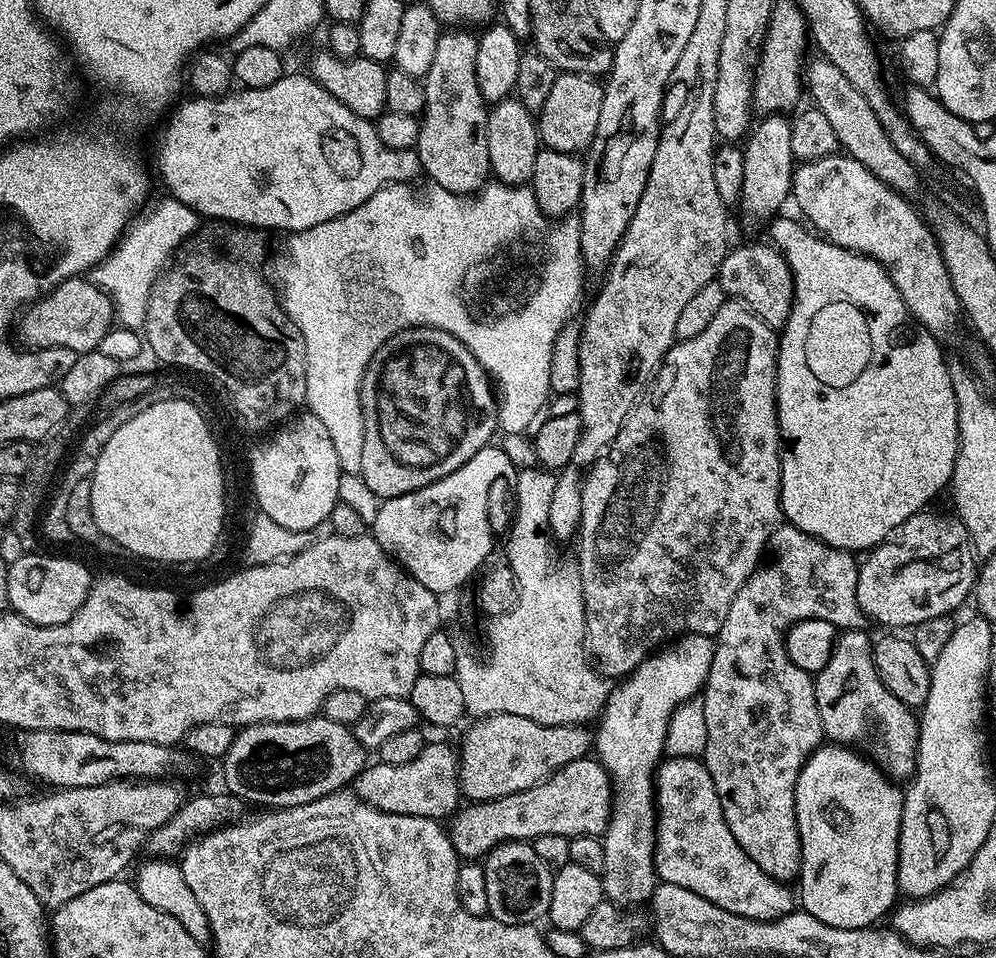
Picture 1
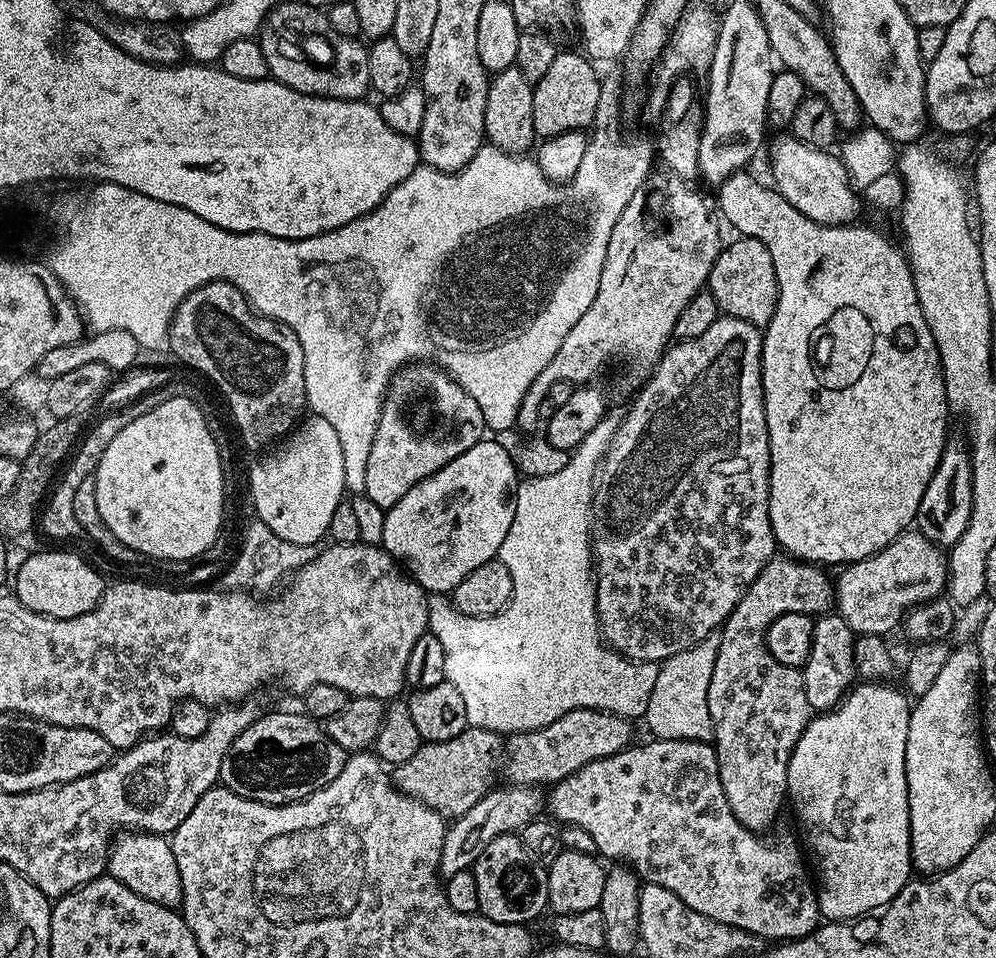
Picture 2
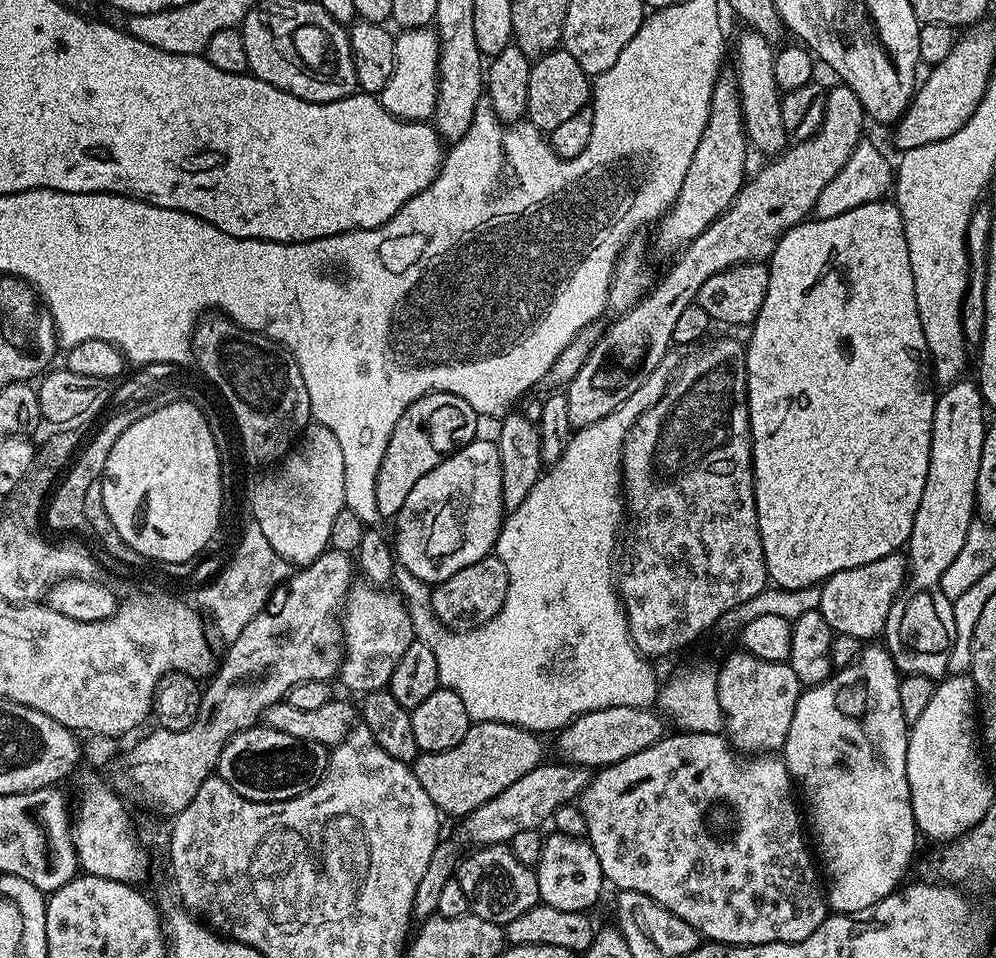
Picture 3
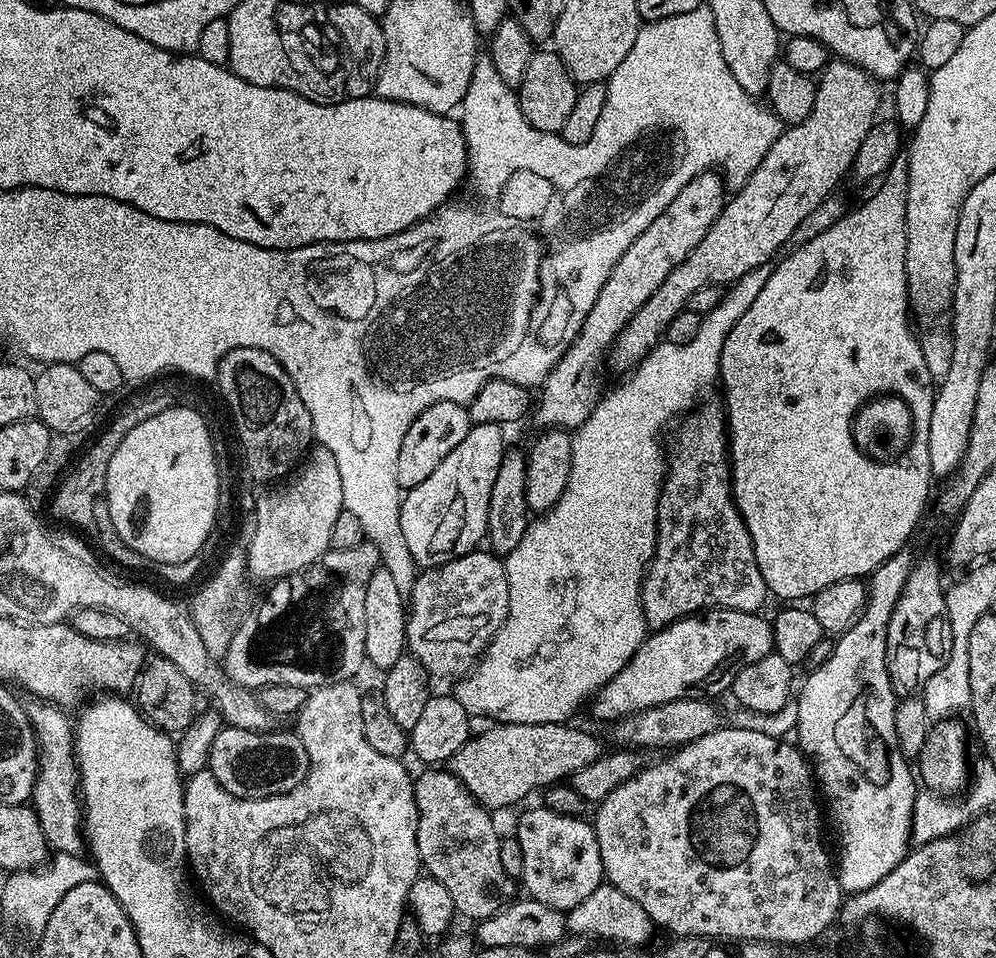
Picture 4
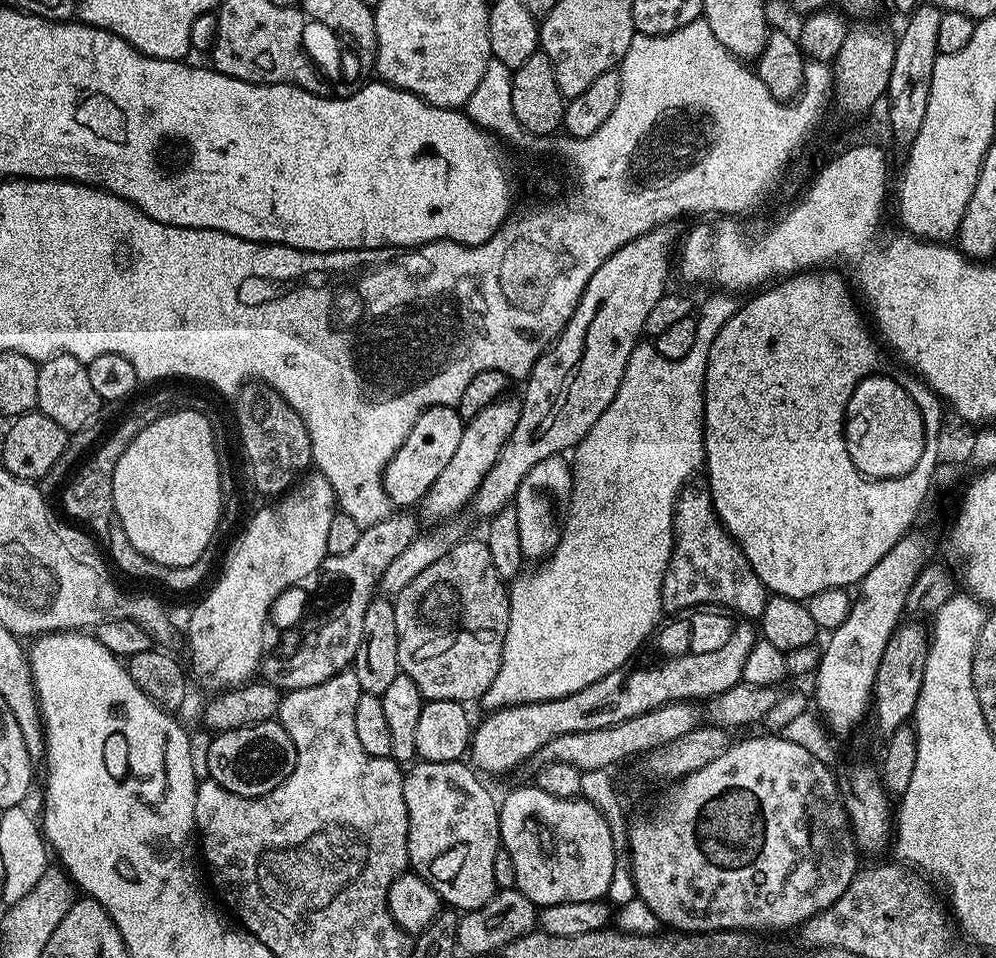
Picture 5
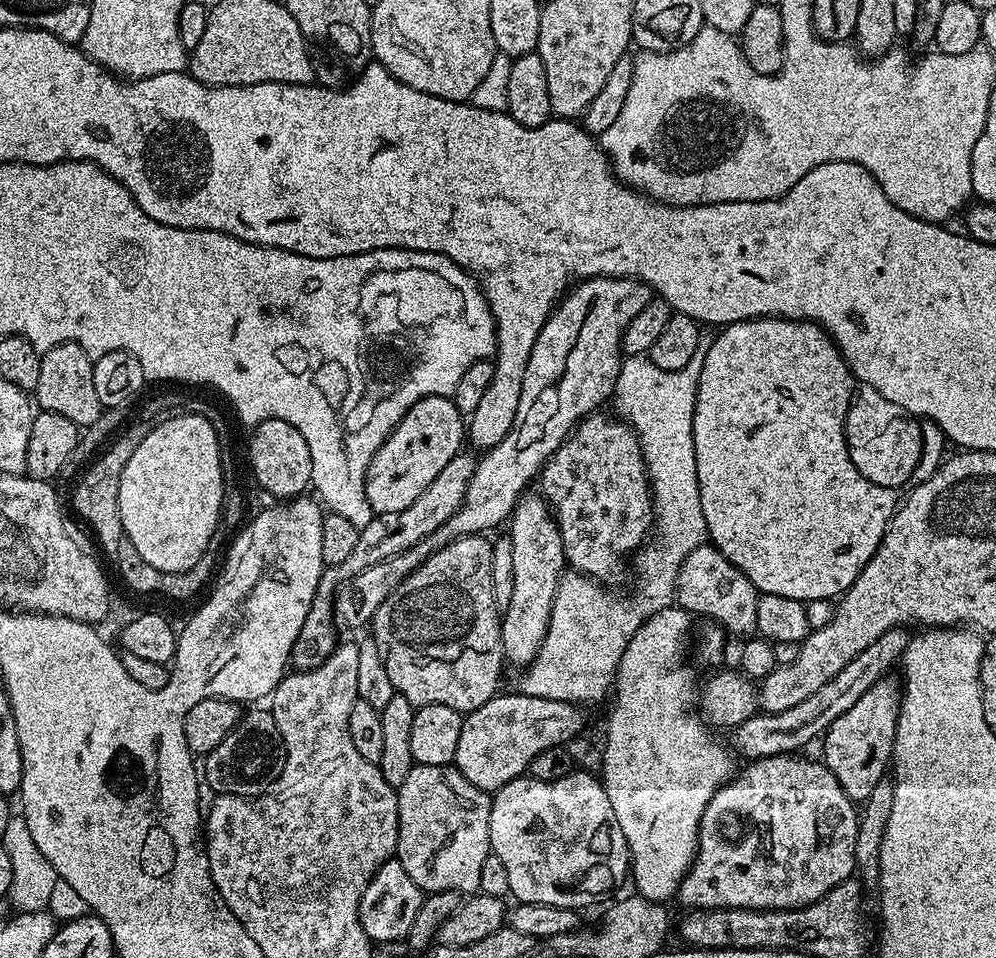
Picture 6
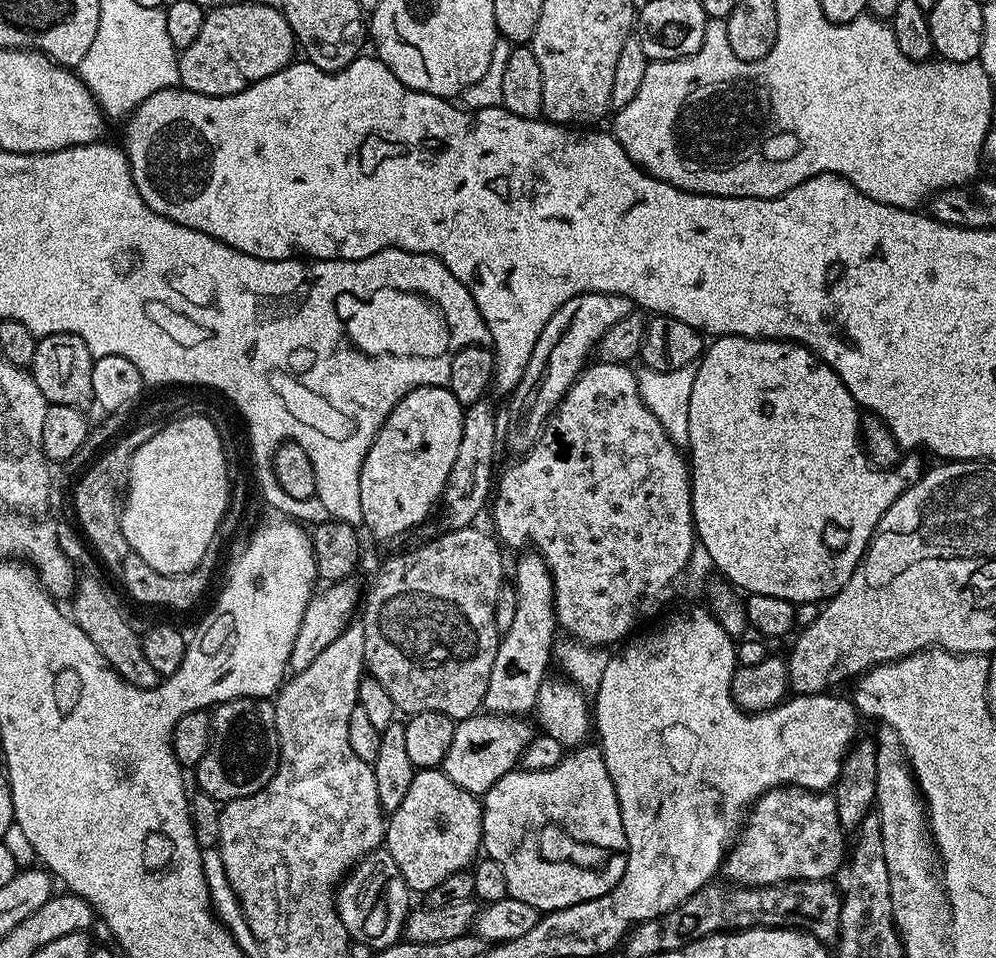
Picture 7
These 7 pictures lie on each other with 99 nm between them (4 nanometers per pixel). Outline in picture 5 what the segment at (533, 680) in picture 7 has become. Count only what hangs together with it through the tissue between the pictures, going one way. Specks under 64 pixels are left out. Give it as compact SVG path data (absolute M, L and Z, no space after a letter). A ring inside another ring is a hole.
M563 455L542 458L542 462L532 467L526 478L522 478L522 486L518 486L516 491L514 507L518 514L518 538L522 542L521 552L525 561L540 562L551 556L564 533L564 518L568 515L572 499L573 469L573 465L564 459Z

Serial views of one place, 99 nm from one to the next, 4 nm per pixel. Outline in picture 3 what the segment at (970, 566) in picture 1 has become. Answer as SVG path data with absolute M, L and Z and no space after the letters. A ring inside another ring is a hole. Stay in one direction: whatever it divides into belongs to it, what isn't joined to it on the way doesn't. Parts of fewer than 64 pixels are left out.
M892 553L866 566L839 571L823 582L818 611L837 635L864 642L875 639L883 633L890 606L906 581L907 559L901 553Z

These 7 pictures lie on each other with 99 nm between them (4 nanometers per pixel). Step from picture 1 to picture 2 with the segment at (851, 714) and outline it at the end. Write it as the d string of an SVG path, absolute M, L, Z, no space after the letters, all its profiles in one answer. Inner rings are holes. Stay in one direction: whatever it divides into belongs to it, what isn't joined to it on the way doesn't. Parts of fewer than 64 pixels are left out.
M820 614L815 617L810 658L806 658L802 671L806 686L806 702L817 713L835 708L844 699L846 690L853 687L857 679L854 666L855 645L856 636L853 630L839 614Z

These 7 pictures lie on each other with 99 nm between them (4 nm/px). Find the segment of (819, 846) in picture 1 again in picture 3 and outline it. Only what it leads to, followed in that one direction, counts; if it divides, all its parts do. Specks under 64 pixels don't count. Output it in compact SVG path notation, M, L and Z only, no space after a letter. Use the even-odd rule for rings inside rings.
M880 642L869 643L861 647L854 663L835 669L821 684L801 691L790 734L786 734L782 759L799 791L801 788L808 799L806 816L812 819L812 832L820 843L826 899L836 914L866 910L866 906L874 906L874 902L882 902L882 898L897 891L916 852L918 833L906 778L910 721L902 714L902 702L898 699L901 679L887 647Z

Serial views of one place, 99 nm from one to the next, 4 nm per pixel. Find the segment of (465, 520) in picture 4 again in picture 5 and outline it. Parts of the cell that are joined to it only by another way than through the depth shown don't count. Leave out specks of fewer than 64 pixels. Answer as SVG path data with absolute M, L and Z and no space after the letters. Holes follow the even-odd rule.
M497 398L486 406L486 410L474 414L474 418L465 423L462 430L462 439L458 442L458 450L454 450L454 458L450 458L450 462L446 462L446 470L442 470L442 474L438 474L438 478L434 478L434 486L430 486L428 493L424 495L422 501L422 509L424 508L424 516L428 522L447 522L453 518L459 517L463 508L467 509L472 503L472 497L476 495L480 489L482 478L486 478L486 474L490 470L490 466L494 466L494 462L498 458L498 454L502 454L502 446L506 446L506 442L510 438L510 434L514 434L514 426L518 426L518 414L520 413L520 400L504 400L508 398Z

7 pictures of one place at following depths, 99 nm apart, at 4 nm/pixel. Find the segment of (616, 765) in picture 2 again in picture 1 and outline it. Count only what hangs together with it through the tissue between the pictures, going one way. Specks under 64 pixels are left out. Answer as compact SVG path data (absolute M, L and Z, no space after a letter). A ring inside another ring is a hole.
M671 756L661 759L655 774L656 782L656 803L658 805L658 827L656 829L656 874L663 883L673 884L674 886L686 886L686 890L694 890L694 894L702 894L702 898L706 898L710 902L714 902L714 906L722 906L722 910L730 910L730 914L738 914L742 918L750 918L751 920L777 920L786 914L794 911L798 904L798 896L795 891L792 892L787 883L782 880L775 880L770 874L762 870L762 866L758 866L758 862L754 862L754 858L750 858L750 854L746 854L746 850L742 850L742 846L738 846L738 838L734 838L734 834L730 834L730 826L726 826L726 818L722 814L722 802L718 798L718 790L714 790L714 778L710 778L710 770L704 765L703 759L697 756ZM595 758L575 760L562 766L552 776L547 776L542 782L530 786L526 790L518 790L518 794L506 794L497 800L482 800L469 803L469 808L461 807L451 817L450 835L456 855L461 858L483 858L492 849L507 840L522 840L531 842L542 834L562 834L569 838L574 836L603 837L608 829L608 819L612 814L613 789L608 771Z

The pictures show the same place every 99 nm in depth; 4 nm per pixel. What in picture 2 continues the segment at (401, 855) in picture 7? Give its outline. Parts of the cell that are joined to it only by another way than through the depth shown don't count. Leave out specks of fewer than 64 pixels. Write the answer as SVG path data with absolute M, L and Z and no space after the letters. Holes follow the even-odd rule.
M507 834L498 836L479 854L476 863L471 866L474 882L478 882L479 915L499 924L531 925L531 920L536 920L545 911L549 911L548 903L548 869L541 861L532 857L530 850L522 846L519 835Z

